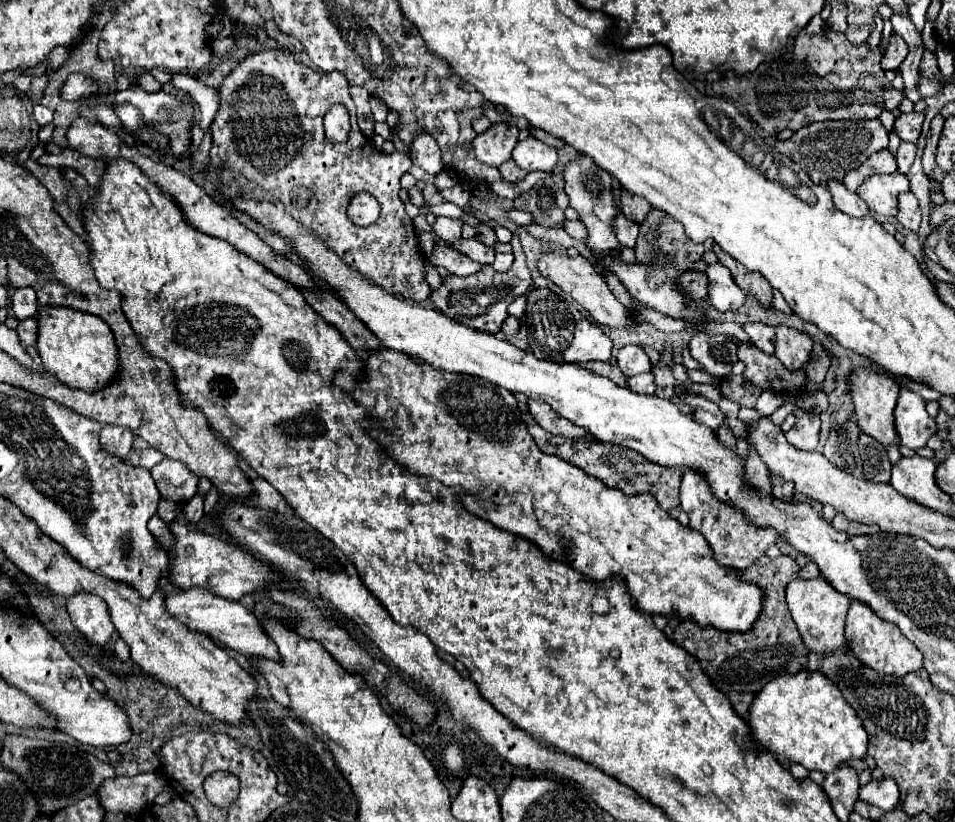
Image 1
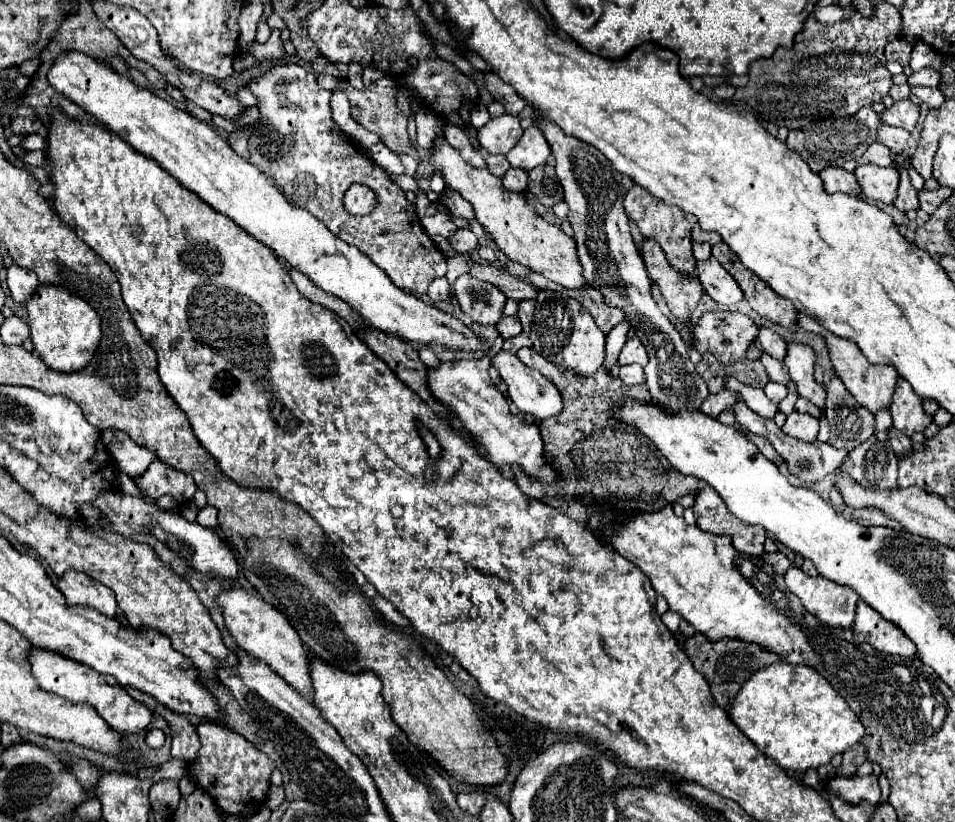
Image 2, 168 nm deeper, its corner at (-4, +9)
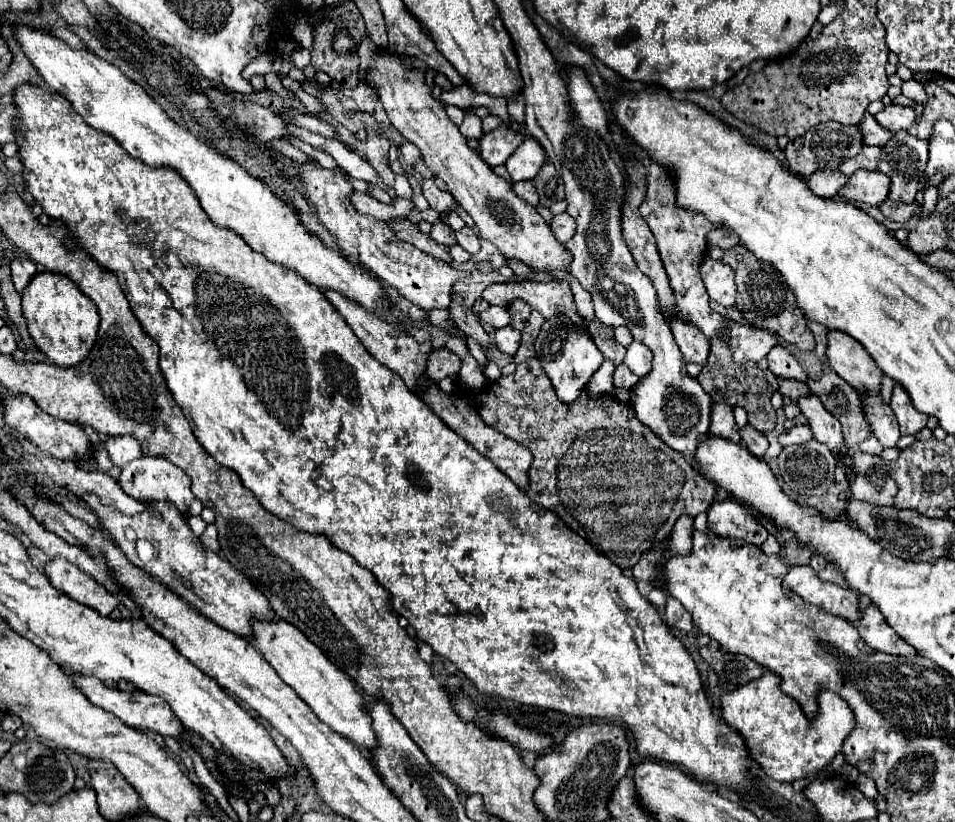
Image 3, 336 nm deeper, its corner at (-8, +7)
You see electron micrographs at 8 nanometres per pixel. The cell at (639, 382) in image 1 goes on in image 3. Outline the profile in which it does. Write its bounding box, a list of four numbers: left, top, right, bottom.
[614,365,638,389]

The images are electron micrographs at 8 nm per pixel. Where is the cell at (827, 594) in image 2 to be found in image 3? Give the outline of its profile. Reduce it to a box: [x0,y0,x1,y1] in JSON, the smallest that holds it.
[786,565,860,623]

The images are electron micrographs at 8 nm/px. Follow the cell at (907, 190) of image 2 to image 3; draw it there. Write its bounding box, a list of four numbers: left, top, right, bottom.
[880,131,928,203]

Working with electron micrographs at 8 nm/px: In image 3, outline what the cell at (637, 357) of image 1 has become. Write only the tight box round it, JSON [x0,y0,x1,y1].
[624,341,652,377]

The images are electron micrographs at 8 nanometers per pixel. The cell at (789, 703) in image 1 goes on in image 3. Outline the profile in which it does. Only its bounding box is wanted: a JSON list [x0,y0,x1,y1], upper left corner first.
[722,671,856,781]

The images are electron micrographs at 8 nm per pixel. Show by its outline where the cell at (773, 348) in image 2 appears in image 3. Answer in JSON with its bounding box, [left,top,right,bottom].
[766,345,808,381]

